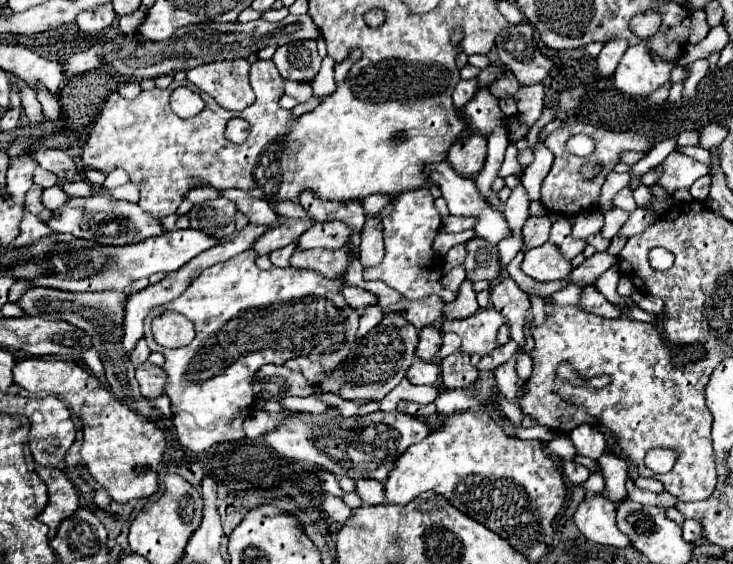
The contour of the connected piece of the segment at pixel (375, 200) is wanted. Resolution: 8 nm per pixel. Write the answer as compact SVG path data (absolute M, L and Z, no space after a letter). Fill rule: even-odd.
M366 197L362 199L362 207L366 215L378 215L382 211L382 207L390 201L392 197Z

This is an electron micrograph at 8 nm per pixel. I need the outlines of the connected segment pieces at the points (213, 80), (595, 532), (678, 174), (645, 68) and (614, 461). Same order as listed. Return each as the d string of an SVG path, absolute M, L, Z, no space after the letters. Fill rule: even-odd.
M244 59L218 61L198 65L186 71L186 77L200 91L212 95L220 107L228 111L242 111L254 101L254 91L248 83L248 69L250 63Z
M586 495L574 513L574 523L580 533L602 545L628 547L630 539L616 527L616 505L602 495Z
M672 151L658 167L654 167L652 171L656 171L660 177L654 185L662 187L666 193L674 193L678 189L688 189L698 177L708 175L708 167L700 161L692 159L692 167L690 167L690 157Z
M640 43L640 45L628 47L612 77L612 85L622 95L644 97L668 81L672 67L674 65L666 61L654 59L650 51Z
M602 453L598 457L602 475L606 479L606 493L608 497L616 503L622 501L622 497L626 497L626 489L624 489L624 481L628 477L628 465L626 459L614 455L614 453Z

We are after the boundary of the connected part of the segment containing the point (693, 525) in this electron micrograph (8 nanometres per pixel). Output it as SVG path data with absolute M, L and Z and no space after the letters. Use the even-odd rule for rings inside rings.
M686 519L682 523L682 537L686 541L696 541L702 537L702 527L698 525L698 521L692 521L692 519Z

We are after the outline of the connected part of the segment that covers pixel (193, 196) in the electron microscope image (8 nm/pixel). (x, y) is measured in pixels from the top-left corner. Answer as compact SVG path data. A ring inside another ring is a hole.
M192 189L192 191L186 193L184 199L186 201L192 201L192 203L202 203L202 201L214 199L214 197L218 197L218 193L214 189Z

